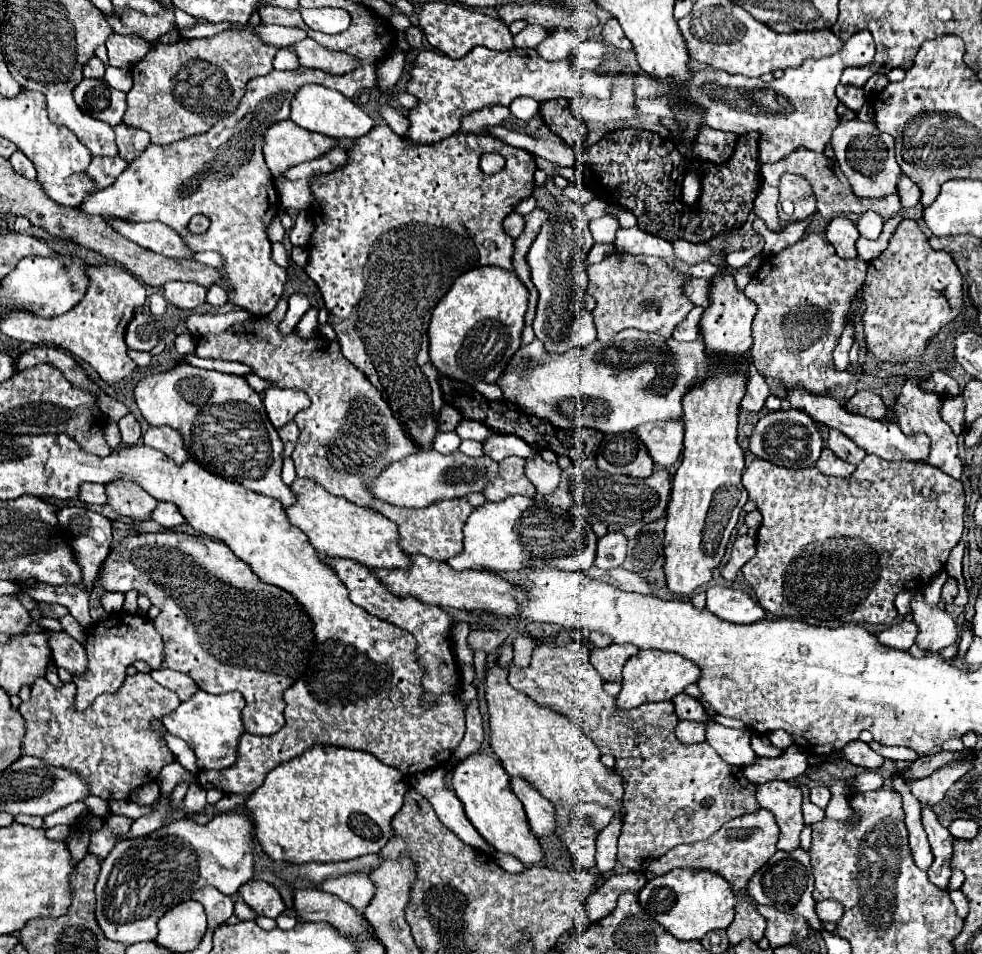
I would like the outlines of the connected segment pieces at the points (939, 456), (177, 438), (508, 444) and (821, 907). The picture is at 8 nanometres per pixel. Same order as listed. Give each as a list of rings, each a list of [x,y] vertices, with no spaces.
[[[930,374],[912,376],[906,380],[906,384],[902,386],[902,392],[894,404],[894,416],[896,416],[896,422],[900,424],[900,428],[906,430],[908,434],[910,432],[926,432],[930,436],[931,447],[928,459],[930,465],[950,474],[952,478],[960,478],[962,476],[962,461],[959,458],[958,446],[956,446],[956,434],[940,416],[944,396],[940,392],[930,392],[920,386],[922,380],[928,380],[928,378],[930,378]]]
[[[150,426],[144,432],[142,440],[144,440],[146,446],[164,452],[176,464],[184,464],[188,460],[188,450],[184,446],[184,440],[182,440],[180,432],[174,430],[174,428],[170,428],[170,426],[158,426],[158,428]]]
[[[494,434],[482,446],[484,446],[484,454],[490,456],[492,460],[496,460],[496,462],[500,462],[508,456],[526,458],[532,452],[532,448],[528,444],[524,444],[522,438],[510,436],[510,434]]]
[[[832,898],[820,900],[816,904],[816,914],[818,914],[818,918],[822,922],[838,922],[842,918],[842,914],[844,914],[844,906],[840,902],[832,900]]]

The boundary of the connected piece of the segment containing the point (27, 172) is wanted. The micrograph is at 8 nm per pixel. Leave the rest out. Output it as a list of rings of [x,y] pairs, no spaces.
[[[16,150],[16,152],[10,156],[10,164],[12,164],[12,168],[14,168],[18,174],[22,174],[24,178],[28,178],[28,180],[34,180],[34,178],[36,178],[34,164],[32,164],[26,156],[22,156],[22,152]]]

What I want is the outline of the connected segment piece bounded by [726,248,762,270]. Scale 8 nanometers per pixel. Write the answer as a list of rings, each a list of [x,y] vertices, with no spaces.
[[[746,248],[746,250],[736,250],[736,252],[730,252],[728,256],[726,256],[726,264],[730,266],[730,268],[740,268],[740,266],[744,266],[744,264],[748,264],[750,260],[754,260],[754,258],[762,258],[762,254],[758,254],[756,250],[752,250],[752,248]]]

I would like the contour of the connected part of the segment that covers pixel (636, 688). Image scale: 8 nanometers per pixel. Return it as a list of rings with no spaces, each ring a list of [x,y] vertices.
[[[640,650],[636,656],[632,656],[626,662],[624,668],[624,680],[622,680],[622,692],[618,694],[618,708],[636,708],[644,702],[660,702],[660,700],[672,700],[676,694],[684,692],[686,686],[698,682],[700,668],[682,658],[676,652],[662,652],[662,650]]]

